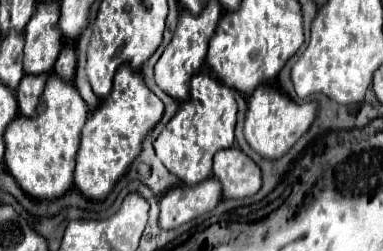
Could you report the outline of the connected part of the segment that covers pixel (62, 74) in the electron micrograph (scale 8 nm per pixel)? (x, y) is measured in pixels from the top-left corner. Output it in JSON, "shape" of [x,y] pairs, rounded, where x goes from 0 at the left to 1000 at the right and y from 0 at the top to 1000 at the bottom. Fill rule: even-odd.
{"shape":[[[180,175],[175,191],[159,199],[149,247],[144,247],[144,295],[154,311],[164,311],[170,327],[185,327],[191,303],[196,303],[196,247],[201,247],[201,223],[196,223],[196,191]]]}

